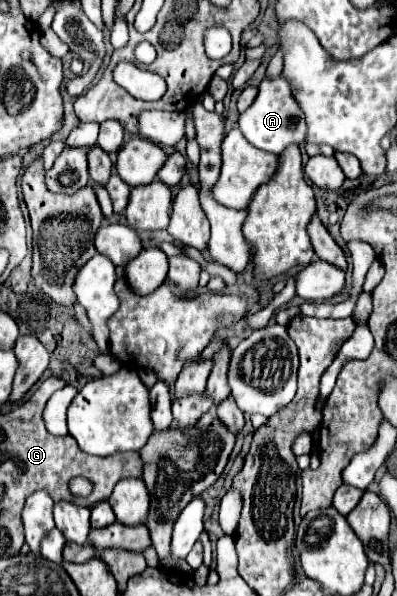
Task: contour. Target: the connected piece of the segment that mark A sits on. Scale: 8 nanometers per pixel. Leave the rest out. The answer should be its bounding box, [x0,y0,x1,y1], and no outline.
[239,76,307,154]

